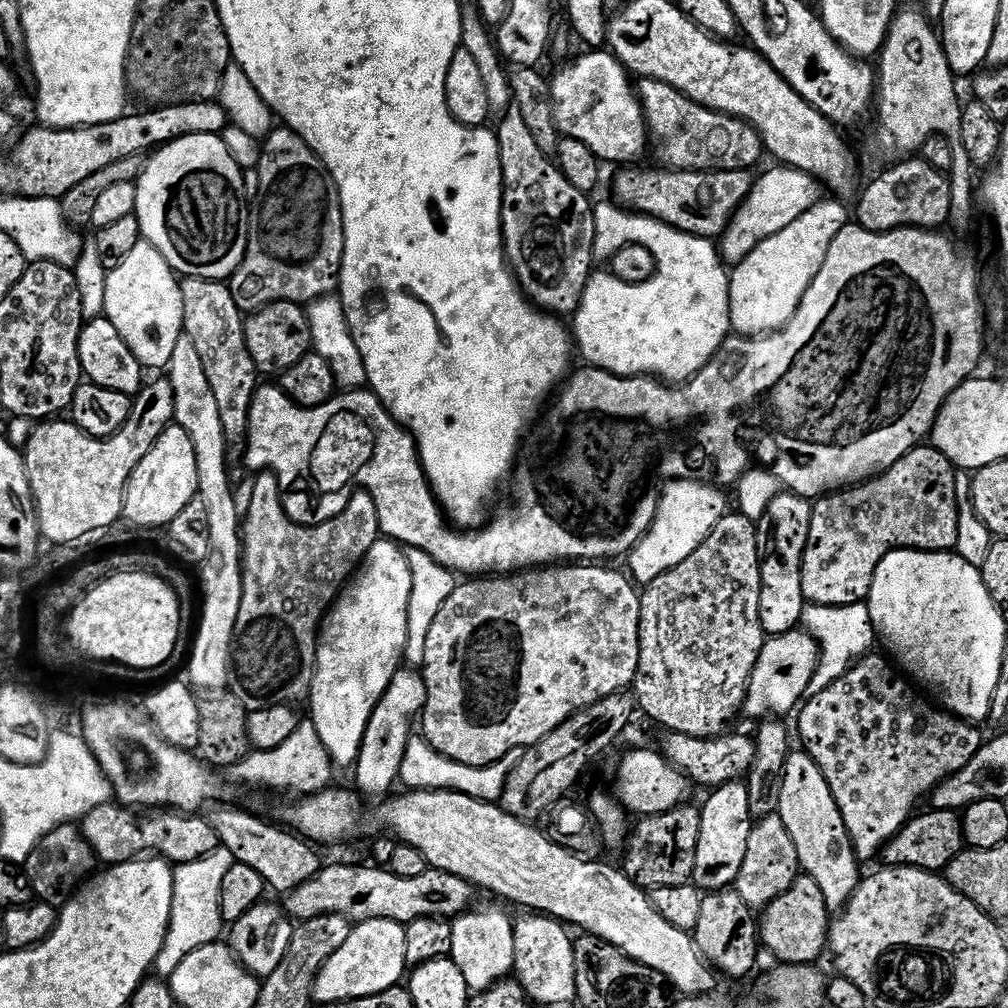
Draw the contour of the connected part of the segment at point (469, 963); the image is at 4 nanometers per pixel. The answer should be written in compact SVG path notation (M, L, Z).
M469 910L452 920L452 959L466 978L469 993L485 992L501 980L513 975L516 967L514 954L514 920L504 912L476 912Z

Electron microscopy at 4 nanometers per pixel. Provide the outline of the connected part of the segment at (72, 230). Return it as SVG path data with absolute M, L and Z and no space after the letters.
M5 196L2 203L8 211L6 231L16 239L29 262L45 260L60 264L64 268L77 267L76 263L84 252L84 240L80 237L83 235L64 217L64 205L60 200Z

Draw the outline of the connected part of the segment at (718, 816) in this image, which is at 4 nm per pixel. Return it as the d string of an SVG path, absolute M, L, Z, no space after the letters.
M743 779L731 780L720 788L711 789L707 795L708 801L700 808L698 850L694 854L694 870L691 878L691 883L704 894L731 889L735 885L738 870L742 870L742 862L746 858L746 842L750 842L750 830L754 823L754 818L750 814L750 794Z

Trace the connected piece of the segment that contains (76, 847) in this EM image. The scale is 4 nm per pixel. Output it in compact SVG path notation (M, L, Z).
M69 822L58 826L30 854L30 858L22 865L23 875L28 877L28 887L33 897L45 904L63 906L70 897L93 875L98 861L92 853L92 847L86 842L83 831L75 823Z

